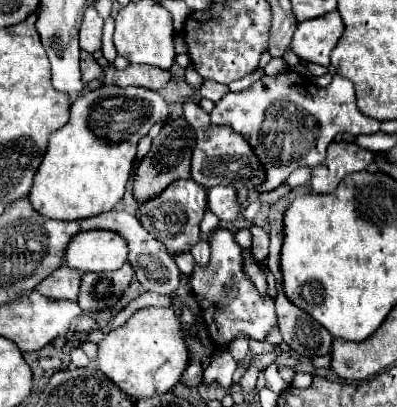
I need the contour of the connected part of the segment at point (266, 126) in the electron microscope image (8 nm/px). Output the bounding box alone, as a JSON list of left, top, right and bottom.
[211,70,381,192]

